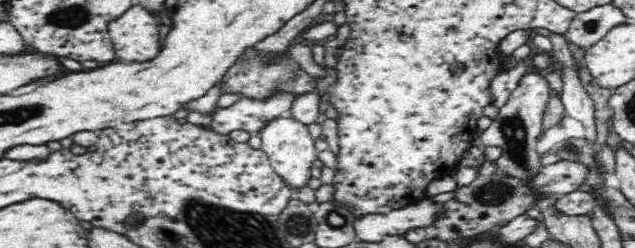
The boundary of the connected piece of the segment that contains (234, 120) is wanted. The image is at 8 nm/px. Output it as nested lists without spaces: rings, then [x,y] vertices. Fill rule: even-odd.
[[[275,91],[266,99],[241,97],[227,108],[215,110],[209,128],[221,135],[228,135],[233,130],[245,130],[256,134],[273,119],[287,115],[293,102],[293,93]]]

